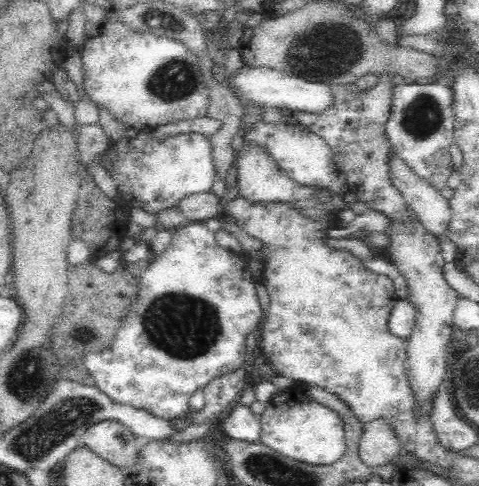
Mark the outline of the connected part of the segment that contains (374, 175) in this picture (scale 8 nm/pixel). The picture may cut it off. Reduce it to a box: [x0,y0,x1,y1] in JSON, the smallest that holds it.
[293,64,459,421]

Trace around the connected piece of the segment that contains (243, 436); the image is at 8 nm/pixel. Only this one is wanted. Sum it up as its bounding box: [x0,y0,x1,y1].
[223,402,262,442]

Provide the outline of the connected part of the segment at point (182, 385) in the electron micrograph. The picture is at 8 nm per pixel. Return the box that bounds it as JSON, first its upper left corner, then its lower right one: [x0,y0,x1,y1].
[85,221,262,420]

